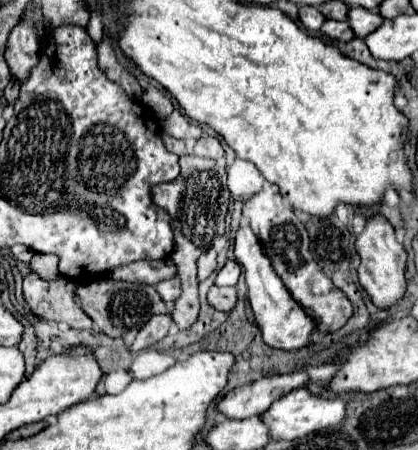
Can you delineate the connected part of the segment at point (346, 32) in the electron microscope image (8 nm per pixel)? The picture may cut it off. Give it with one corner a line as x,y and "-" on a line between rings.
327,20
321,26
321,32
325,32
329,38
341,40
341,42
349,42
355,36
351,26
349,26
349,22
337,22
337,20

